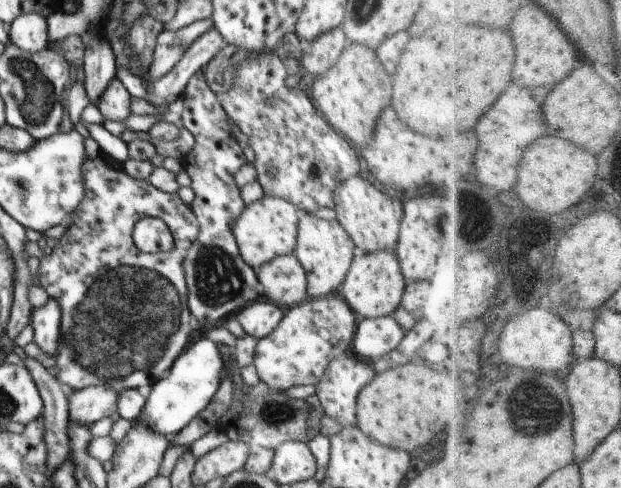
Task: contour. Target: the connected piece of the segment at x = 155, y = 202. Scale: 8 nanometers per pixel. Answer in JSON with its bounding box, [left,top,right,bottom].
[34,153,199,394]

